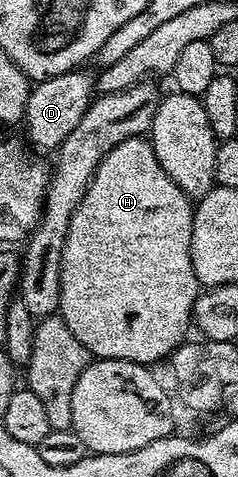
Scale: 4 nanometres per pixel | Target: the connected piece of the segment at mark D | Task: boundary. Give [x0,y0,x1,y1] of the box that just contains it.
[24,68,96,151]

